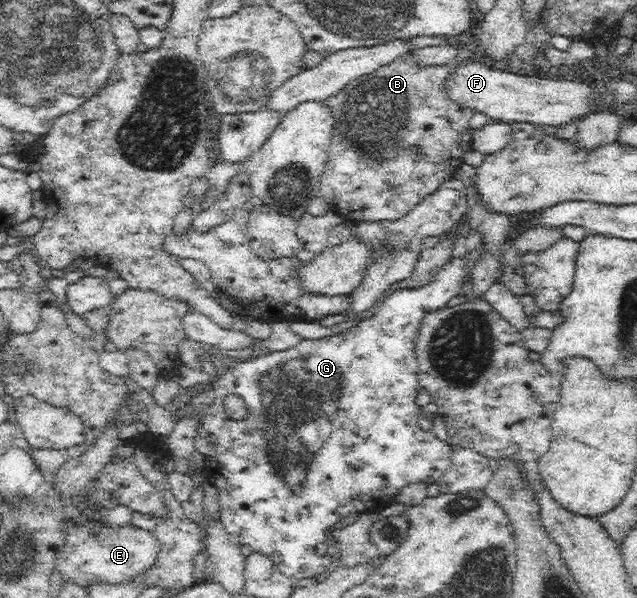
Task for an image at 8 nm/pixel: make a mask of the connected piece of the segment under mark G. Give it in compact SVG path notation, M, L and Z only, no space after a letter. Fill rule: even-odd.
M482 236L481 246L477 250L467 251L463 258L451 256L420 287L415 286L410 289L393 291L393 294L387 295L383 301L379 312L373 314L371 318L362 319L360 324L355 326L355 328L349 328L339 336L301 342L301 345L295 346L292 350L273 351L267 356L259 356L236 362L226 370L225 374L221 374L217 378L217 381L204 386L205 390L201 390L199 394L195 394L183 408L175 408L175 410L170 411L176 423L185 419L195 423L193 448L195 453L202 454L205 457L203 474L207 476L209 482L212 482L217 487L219 495L219 519L227 529L231 540L239 543L240 546L248 544L255 552L264 552L269 556L273 556L275 564L279 566L282 573L291 579L309 577L311 574L317 572L327 575L334 566L333 562L339 556L338 546L332 542L332 537L327 536L335 524L339 524L343 518L351 516L353 512L361 512L363 510L381 511L393 502L393 498L397 492L404 486L412 485L413 483L423 483L425 486L433 483L437 484L438 480L452 464L452 450L449 447L449 441L441 441L431 430L425 431L417 425L417 421L425 412L415 403L420 387L418 384L418 362L414 358L414 337L417 335L418 324L421 321L423 312L426 309L441 308L451 298L459 296L459 291L463 288L463 284L471 278L471 272L473 272L475 264L487 252L492 254L492 247L484 239L484 236ZM228 395L239 396L247 403L249 414L241 422L232 422L227 419L223 400Z

